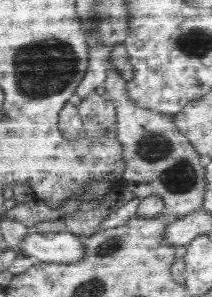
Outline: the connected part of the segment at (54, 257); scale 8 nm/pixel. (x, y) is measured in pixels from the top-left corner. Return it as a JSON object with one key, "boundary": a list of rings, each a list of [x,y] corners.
{"boundary":[[[47,232],[27,234],[18,245],[18,249],[26,257],[32,257],[36,262],[71,263],[84,258],[83,240],[74,233]]]}

